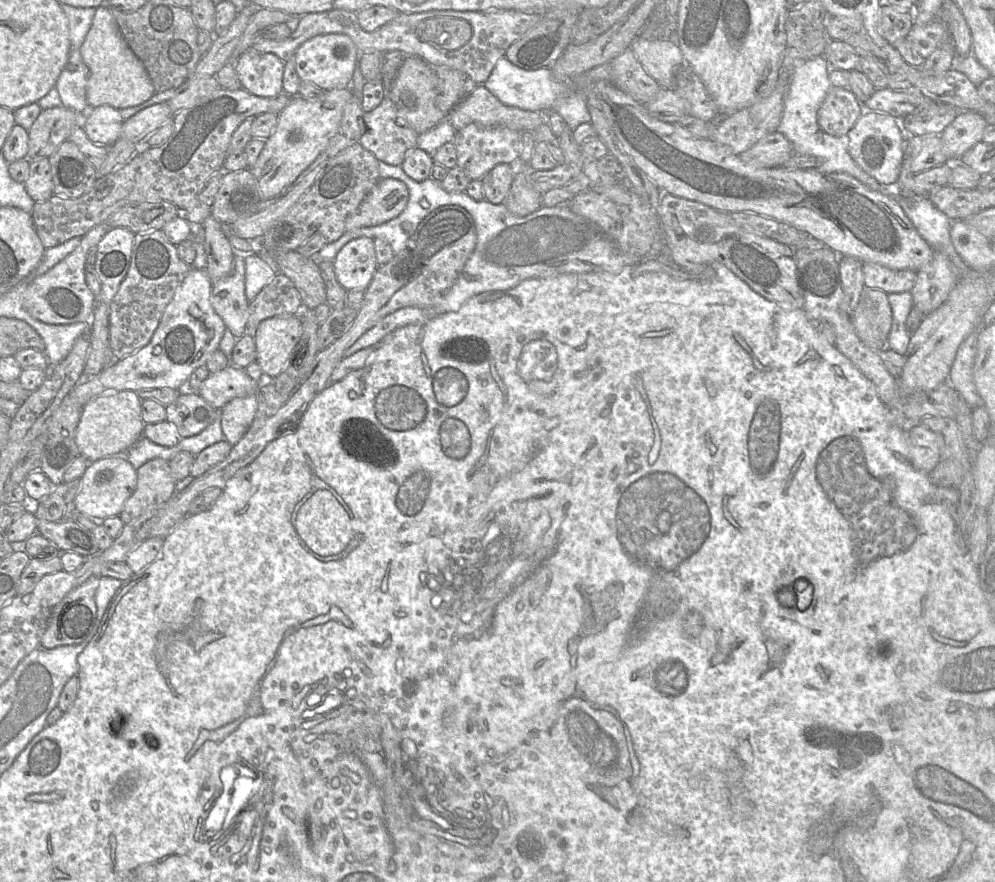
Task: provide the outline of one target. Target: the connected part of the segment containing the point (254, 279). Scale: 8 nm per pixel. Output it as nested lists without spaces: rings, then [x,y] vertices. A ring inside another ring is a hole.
[[[268,252],[255,253],[245,258],[245,292],[249,302],[269,284],[277,273],[279,266]]]

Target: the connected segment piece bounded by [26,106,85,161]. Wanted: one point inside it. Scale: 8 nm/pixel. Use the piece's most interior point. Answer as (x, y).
(53, 126)

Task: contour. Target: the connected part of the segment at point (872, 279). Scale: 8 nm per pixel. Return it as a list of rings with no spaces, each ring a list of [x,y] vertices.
[[[872,262],[863,263],[864,284],[866,288],[880,289],[887,295],[911,291],[917,272],[912,270],[893,270]]]

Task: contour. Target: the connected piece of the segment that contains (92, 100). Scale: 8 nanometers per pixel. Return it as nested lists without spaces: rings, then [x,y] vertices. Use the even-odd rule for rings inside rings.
[[[108,6],[96,8],[80,52],[87,67],[86,97],[90,109],[105,105],[119,110],[134,107],[156,93],[146,68],[128,46]]]

